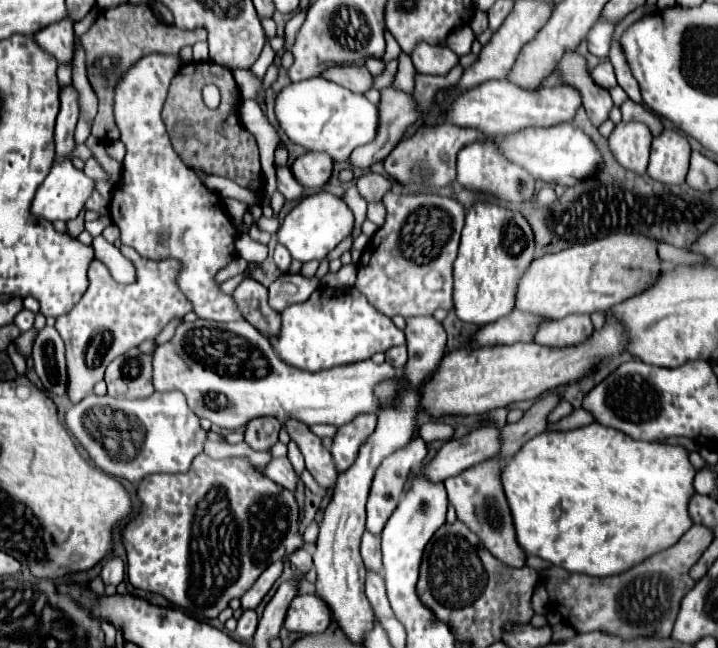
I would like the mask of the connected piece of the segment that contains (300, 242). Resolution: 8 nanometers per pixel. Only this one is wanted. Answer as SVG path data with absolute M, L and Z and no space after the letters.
M321 191L301 199L291 209L291 213L285 217L283 225L277 231L277 243L281 243L291 253L291 257L301 263L311 259L321 261L343 241L343 237L351 233L351 229L353 229L353 213L349 211L349 207L339 197Z

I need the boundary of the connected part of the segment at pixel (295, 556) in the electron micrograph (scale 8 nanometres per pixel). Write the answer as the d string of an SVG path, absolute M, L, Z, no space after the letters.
M297 549L291 555L287 555L285 559L289 559L289 563L299 571L309 571L311 569L311 555L305 549Z

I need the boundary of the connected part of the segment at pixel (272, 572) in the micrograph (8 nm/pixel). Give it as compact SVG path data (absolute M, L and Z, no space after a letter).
M275 561L273 565L269 565L261 575L259 579L253 583L253 587L241 597L241 607L243 609L255 609L261 599L267 595L267 591L273 587L273 583L279 579L283 571L283 561Z

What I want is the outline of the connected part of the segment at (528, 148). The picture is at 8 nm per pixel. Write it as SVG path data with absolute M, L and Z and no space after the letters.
M559 123L555 127L545 129L525 129L509 137L495 137L505 157L513 163L525 167L533 177L543 179L553 185L573 187L583 179L589 179L597 171L603 169L603 157L599 147L573 123Z

